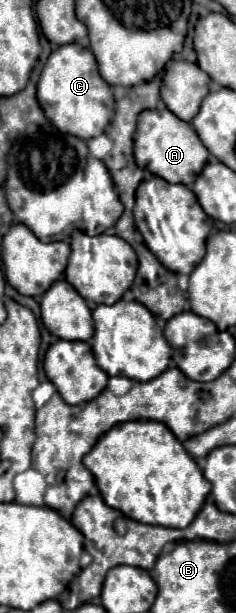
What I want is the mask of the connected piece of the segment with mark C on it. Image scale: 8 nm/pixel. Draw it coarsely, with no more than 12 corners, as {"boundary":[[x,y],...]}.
{"boundary":[[78,43],[50,53],[36,99],[84,141],[114,115],[112,87]]}

